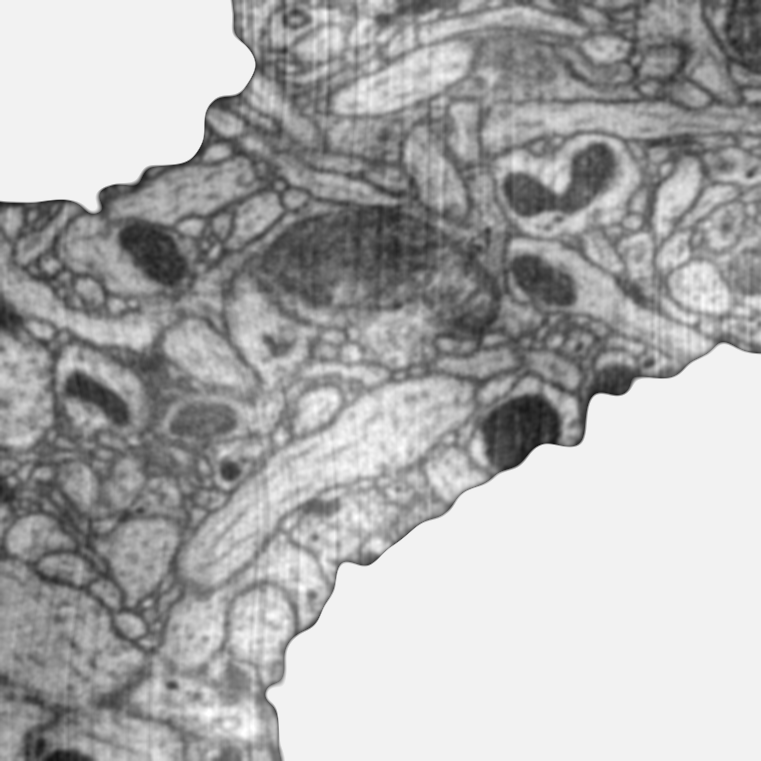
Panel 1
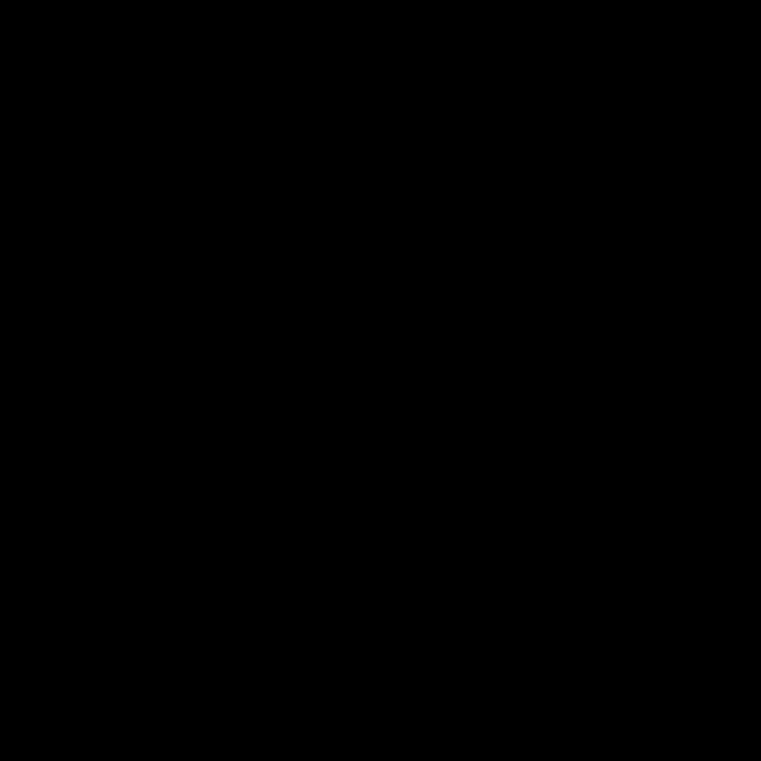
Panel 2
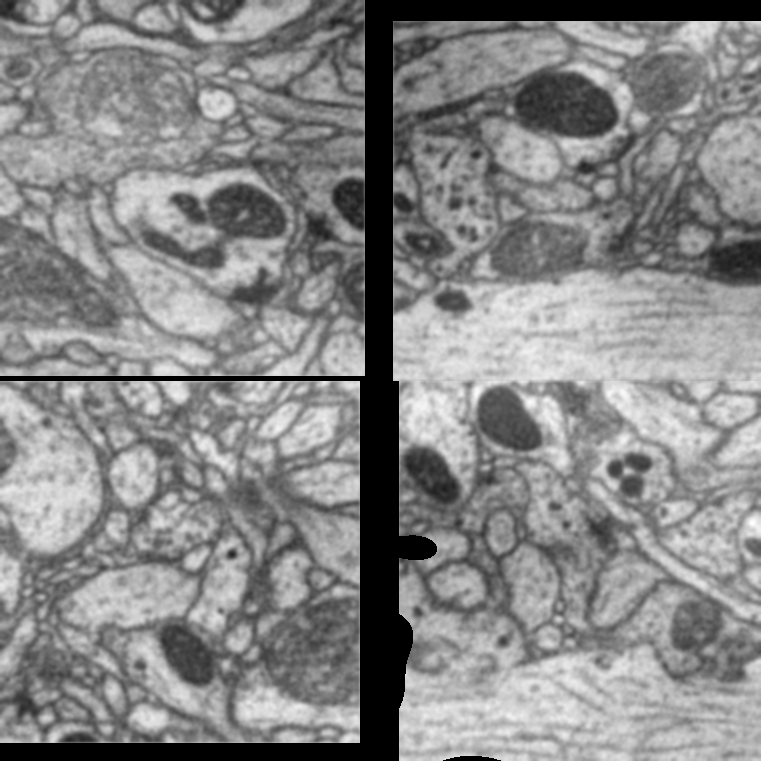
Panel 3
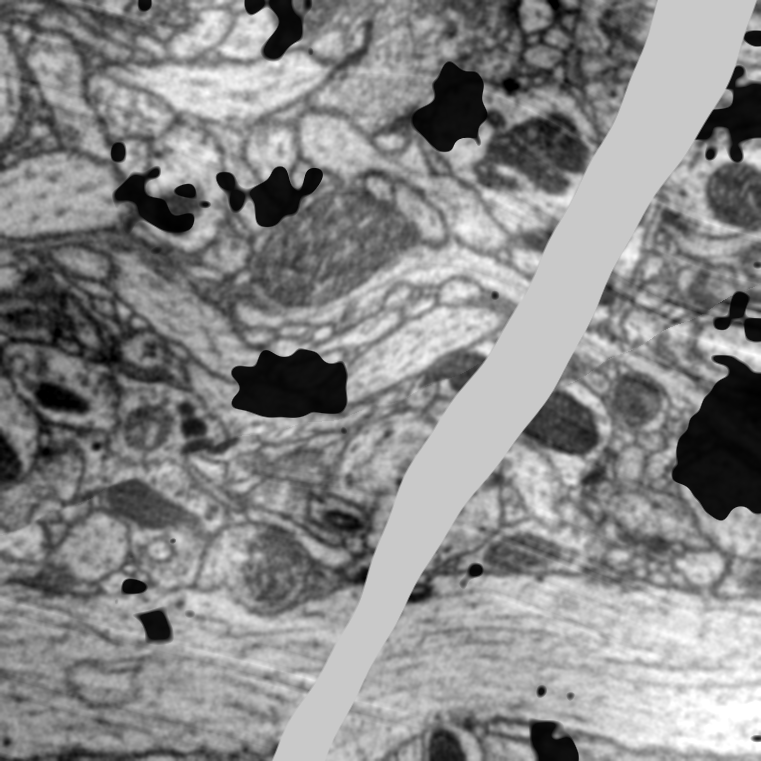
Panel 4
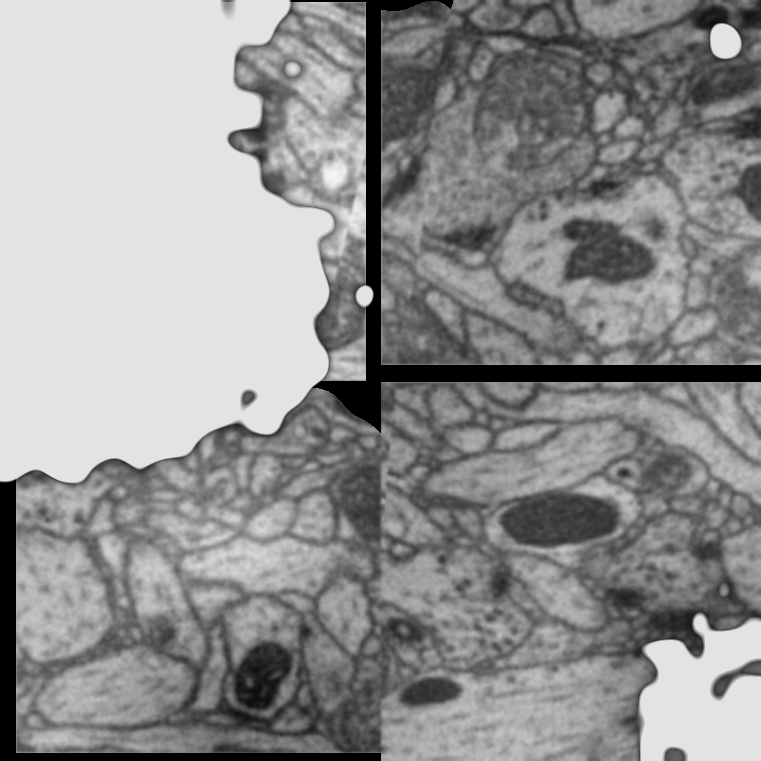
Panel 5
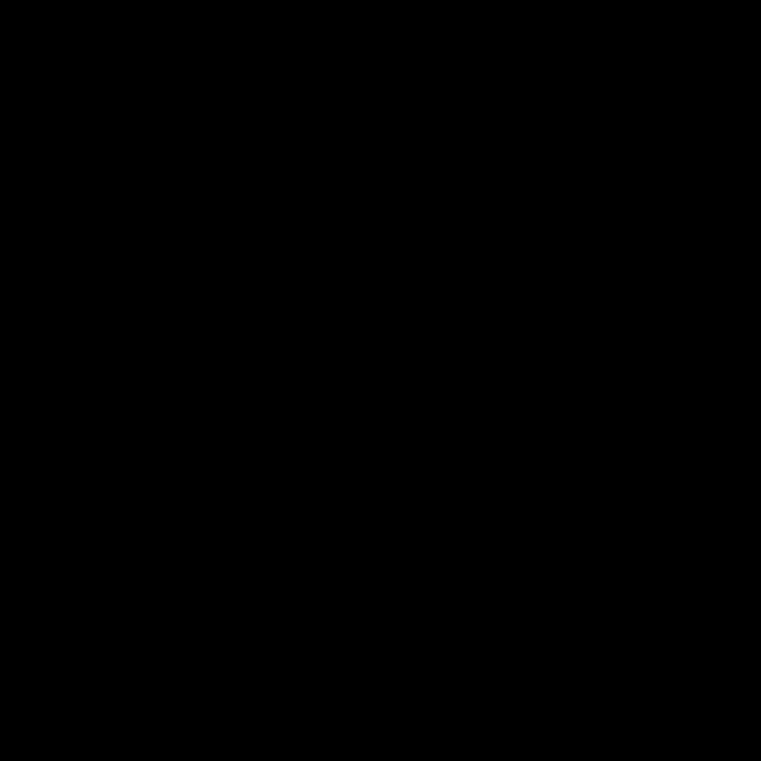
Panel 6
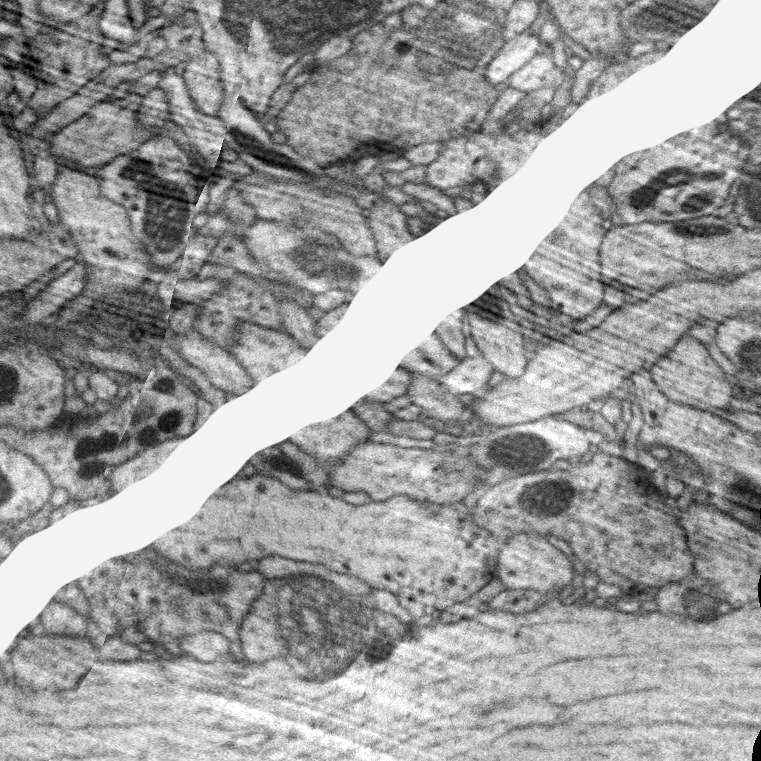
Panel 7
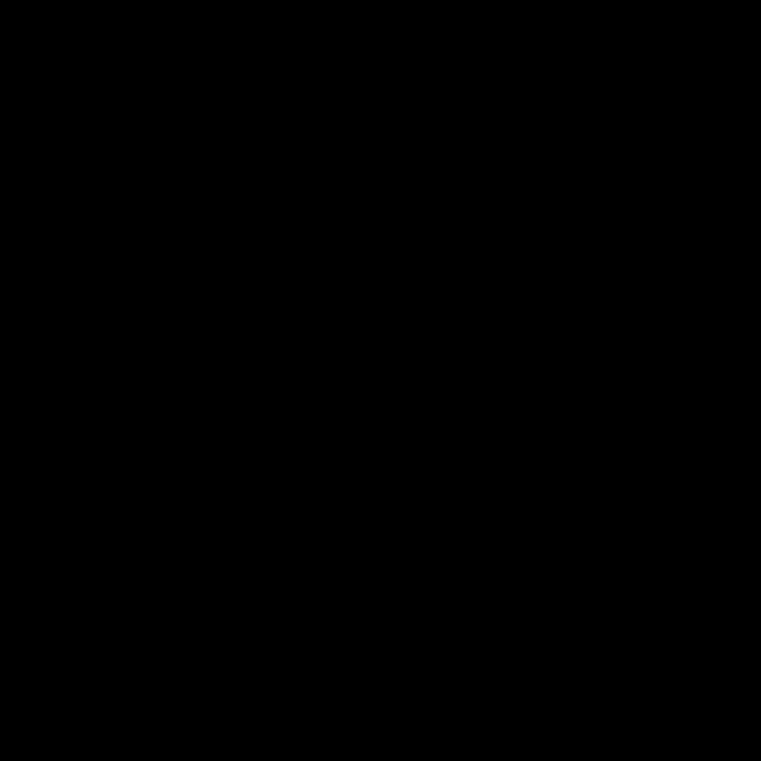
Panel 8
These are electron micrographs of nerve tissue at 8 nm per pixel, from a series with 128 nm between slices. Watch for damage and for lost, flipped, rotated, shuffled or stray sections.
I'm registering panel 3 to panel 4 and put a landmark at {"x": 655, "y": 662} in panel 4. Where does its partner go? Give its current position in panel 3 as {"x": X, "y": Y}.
{"x": 632, "y": 343}

